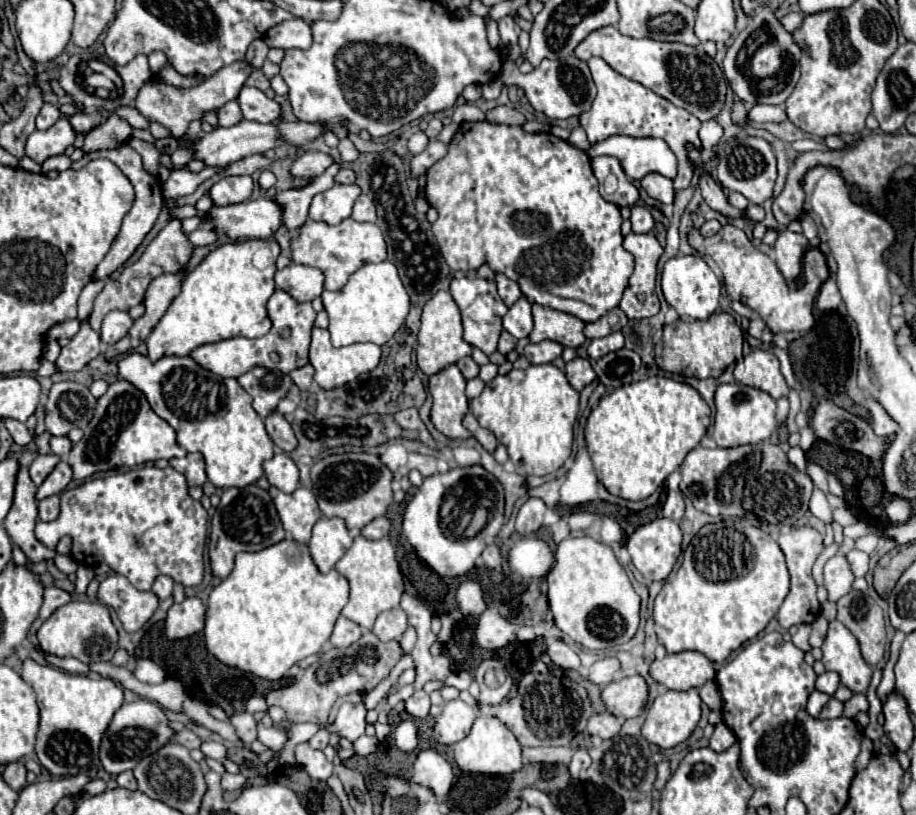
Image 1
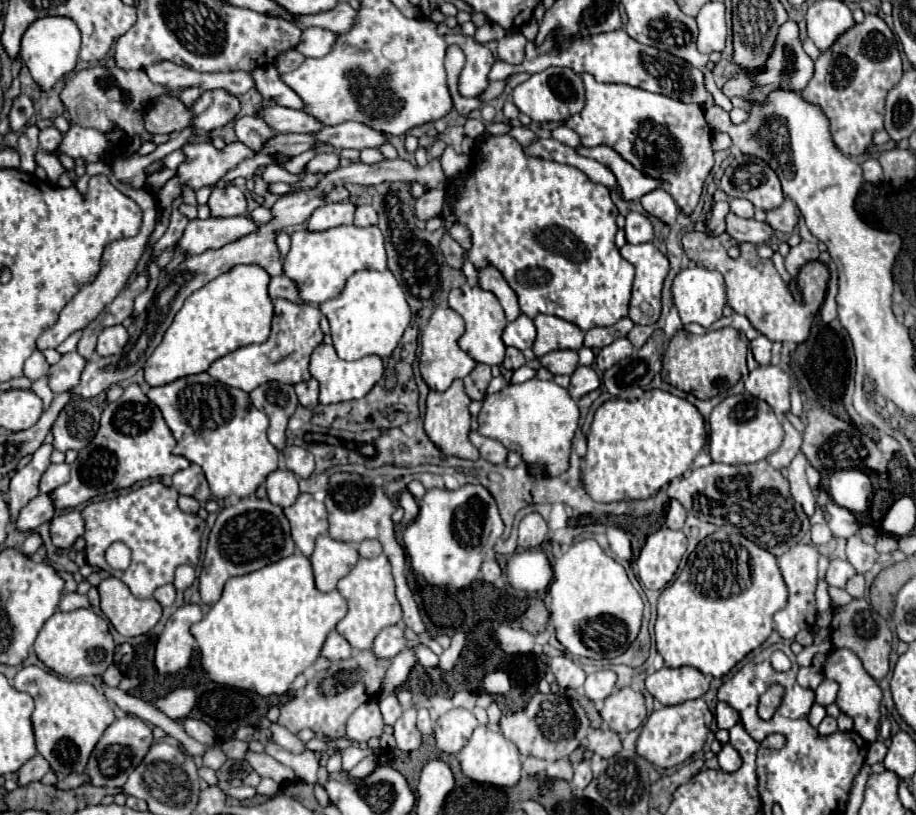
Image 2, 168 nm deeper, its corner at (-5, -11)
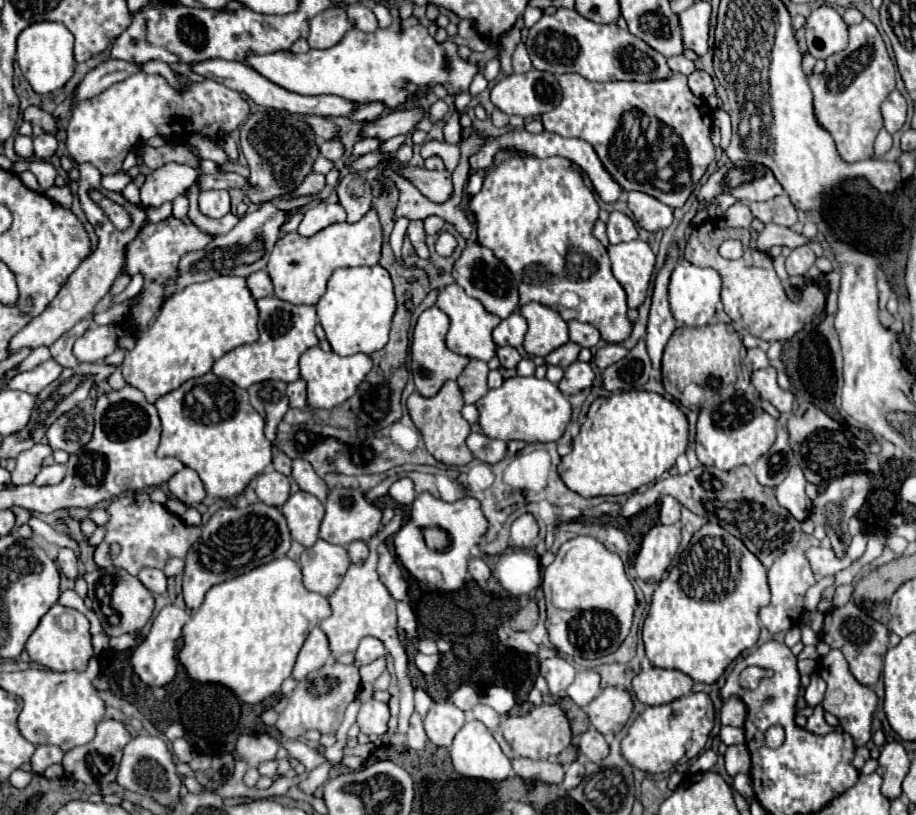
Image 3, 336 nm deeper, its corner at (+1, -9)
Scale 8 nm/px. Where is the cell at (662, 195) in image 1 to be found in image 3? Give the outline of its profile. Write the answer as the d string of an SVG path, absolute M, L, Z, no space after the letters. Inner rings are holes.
M631 191L629 193L629 209L631 209L635 221L639 223L639 227L643 227L647 231L667 229L673 221L673 209L645 193Z

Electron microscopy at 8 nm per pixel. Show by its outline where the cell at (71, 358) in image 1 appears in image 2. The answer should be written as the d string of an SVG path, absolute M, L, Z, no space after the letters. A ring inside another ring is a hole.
M77 351L63 355L57 365L51 365L49 387L53 389L53 393L63 393L77 387L85 365L87 365L87 359L81 357Z

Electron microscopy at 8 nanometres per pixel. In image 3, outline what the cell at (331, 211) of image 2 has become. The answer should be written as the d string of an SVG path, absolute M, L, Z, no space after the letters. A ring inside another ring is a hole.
M319 201L305 209L305 217L299 223L297 233L303 237L313 237L321 229L325 229L333 223L343 223L343 221L345 221L345 209L339 203Z

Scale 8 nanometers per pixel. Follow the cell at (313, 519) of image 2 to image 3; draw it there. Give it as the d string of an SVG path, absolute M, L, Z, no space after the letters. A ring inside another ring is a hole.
M305 491L293 493L283 505L283 515L287 519L291 537L305 547L311 547L319 537L319 525L325 515L323 503Z

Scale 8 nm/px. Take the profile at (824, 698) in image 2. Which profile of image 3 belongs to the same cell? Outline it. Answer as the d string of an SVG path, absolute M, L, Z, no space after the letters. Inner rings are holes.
M811 675L811 683L809 687L805 689L805 701L809 707L815 707L823 701L823 695L825 695L825 681L819 677L819 675Z

